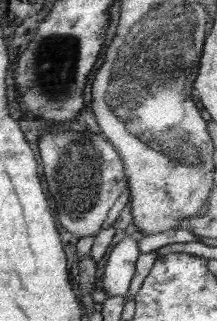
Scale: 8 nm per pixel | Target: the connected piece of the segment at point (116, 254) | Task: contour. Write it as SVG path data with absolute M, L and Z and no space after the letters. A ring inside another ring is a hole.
M131 237L123 238L113 247L104 264L102 280L106 295L127 296L140 256L139 244Z

